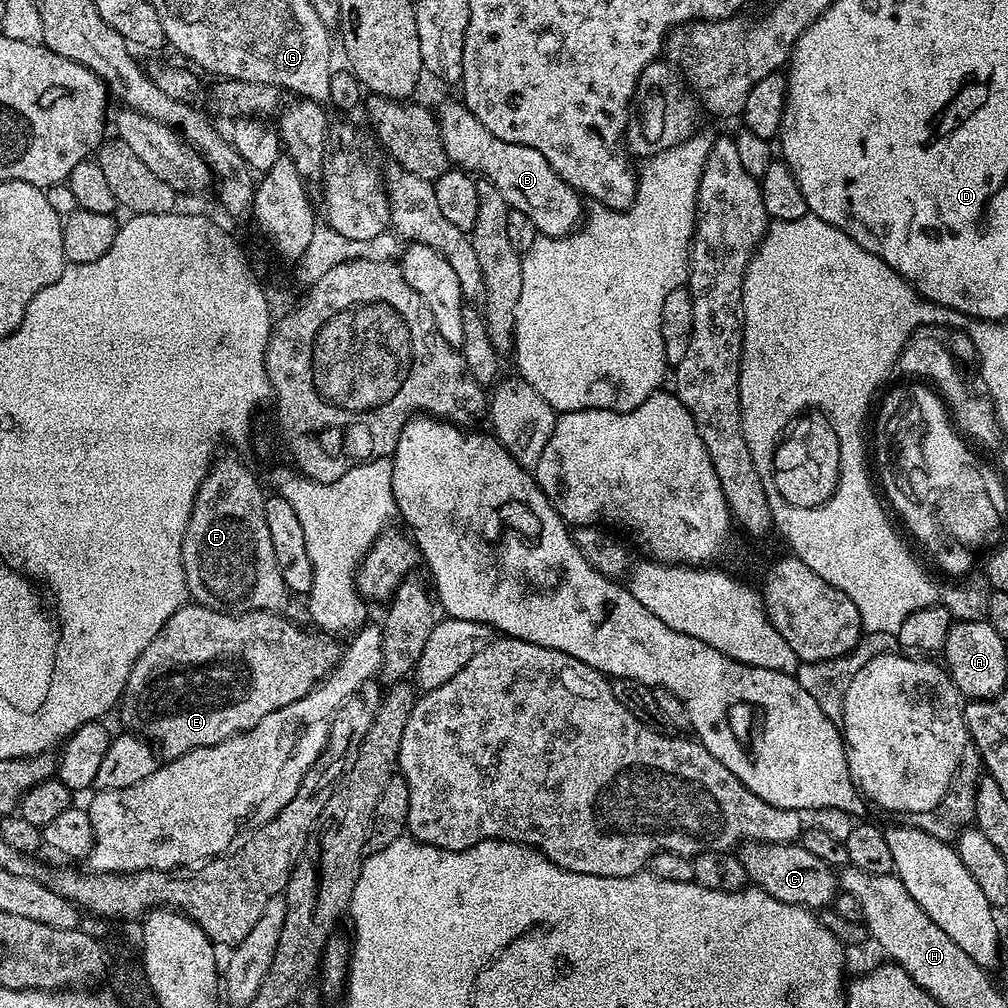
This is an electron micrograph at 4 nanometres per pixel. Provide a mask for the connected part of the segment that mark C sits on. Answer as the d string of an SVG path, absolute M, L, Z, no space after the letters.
M744 842L739 845L738 855L746 870L748 880L766 894L778 898L778 902L821 910L829 907L838 895L838 876L832 865L822 862L822 858L810 854L810 850L806 850L803 843L757 844L755 842Z

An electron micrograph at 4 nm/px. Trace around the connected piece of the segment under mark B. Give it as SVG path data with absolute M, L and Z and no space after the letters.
M460 102L444 104L440 112L438 108L438 121L449 161L469 174L494 182L509 209L526 214L526 218L534 222L539 235L571 236L577 231L582 220L581 193L571 188L552 169L550 162L538 154L538 150L518 142L502 142L502 138L494 138L494 134L490 134L490 130L486 130L486 126L482 126L472 111Z

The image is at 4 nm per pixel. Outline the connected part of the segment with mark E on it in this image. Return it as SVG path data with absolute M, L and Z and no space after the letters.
M186 602L134 662L118 708L120 720L129 733L139 734L155 745L165 761L177 760L190 750L214 746L250 730L266 714L282 710L282 706L290 706L290 702L298 702L298 698L310 694L319 681L336 669L342 655L342 644L336 640L339 639L335 635L300 627L280 612L236 615Z

